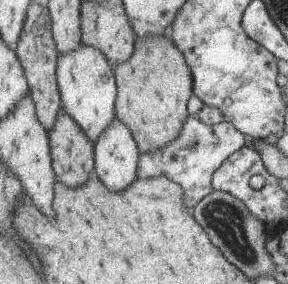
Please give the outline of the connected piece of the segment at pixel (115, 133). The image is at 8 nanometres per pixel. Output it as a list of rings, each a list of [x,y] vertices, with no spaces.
[[[120,119],[95,144],[95,161],[96,173],[110,191],[124,191],[136,181],[141,152],[130,129]]]

